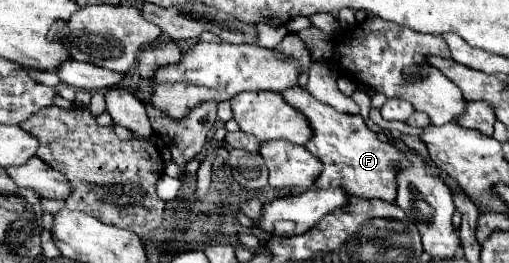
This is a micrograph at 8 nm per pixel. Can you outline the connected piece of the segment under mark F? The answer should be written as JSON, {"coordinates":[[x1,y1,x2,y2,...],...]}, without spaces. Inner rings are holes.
{"coordinates":[[294,87,282,93,282,97,302,111,314,131,314,137,306,143,306,149,318,157,324,165,320,177,316,179,318,189,338,187,348,193,348,197,364,197,364,199,382,199,392,203,396,199,396,173,408,165,400,149,396,149,388,141,380,141,374,131,364,125,360,115,344,115,336,109,312,99,304,87]]}

